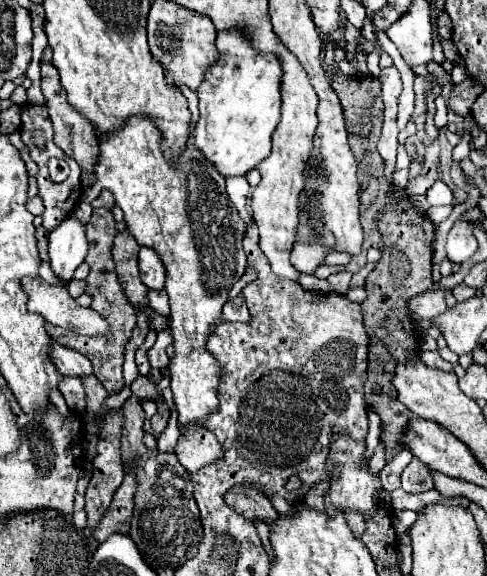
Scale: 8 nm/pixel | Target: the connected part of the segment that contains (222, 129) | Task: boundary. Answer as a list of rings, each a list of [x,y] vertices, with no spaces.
[[[218,32],[216,46],[220,52],[218,62],[208,70],[202,86],[198,88],[200,98],[200,120],[194,128],[194,148],[224,176],[244,176],[254,170],[266,156],[270,156],[270,136],[280,120],[280,92],[278,84],[282,78],[282,66],[276,56],[254,52],[242,32]]]

